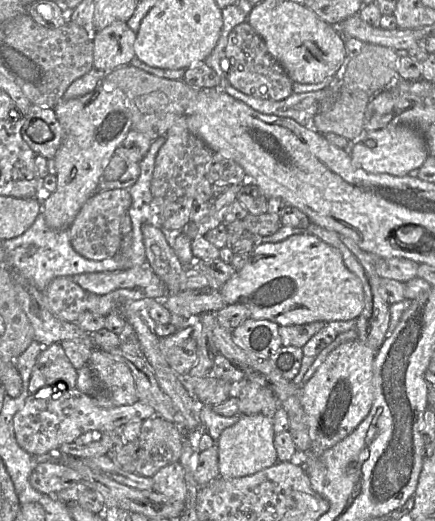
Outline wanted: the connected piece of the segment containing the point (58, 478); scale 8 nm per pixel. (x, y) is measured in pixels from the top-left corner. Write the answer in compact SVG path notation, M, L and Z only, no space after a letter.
M59 461L38 462L30 475L31 485L39 492L55 496L81 482L81 475Z

